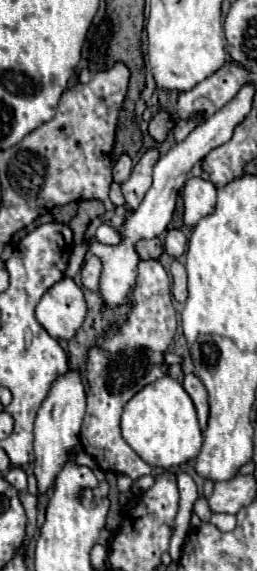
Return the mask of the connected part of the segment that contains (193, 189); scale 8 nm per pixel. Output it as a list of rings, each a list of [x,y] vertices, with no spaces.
[[[192,177],[184,185],[184,225],[194,227],[202,217],[210,215],[216,207],[216,187],[210,181]]]

